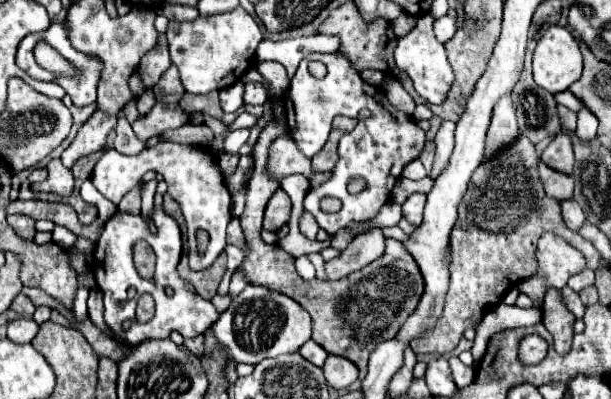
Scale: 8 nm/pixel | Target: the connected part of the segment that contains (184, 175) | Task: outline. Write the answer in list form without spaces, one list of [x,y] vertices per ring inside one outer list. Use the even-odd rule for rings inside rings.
[[[159,141],[155,147],[143,149],[141,153],[129,157],[118,153],[114,148],[105,151],[97,161],[95,169],[91,176],[91,181],[107,199],[111,199],[113,203],[119,203],[131,189],[137,187],[137,183],[141,181],[141,177],[147,171],[155,171],[161,173],[165,183],[167,183],[167,193],[179,203],[185,223],[187,223],[187,243],[189,243],[189,267],[193,271],[203,271],[207,269],[217,257],[219,253],[225,249],[225,229],[229,225],[229,221],[233,219],[231,213],[231,193],[225,187],[225,179],[221,173],[221,165],[215,159],[215,155],[211,153],[209,147],[203,145],[183,145],[183,143],[175,143],[175,141]],[[197,229],[205,229],[211,235],[209,241],[209,249],[205,251],[205,255],[197,253],[197,245],[195,245],[195,231]]]

